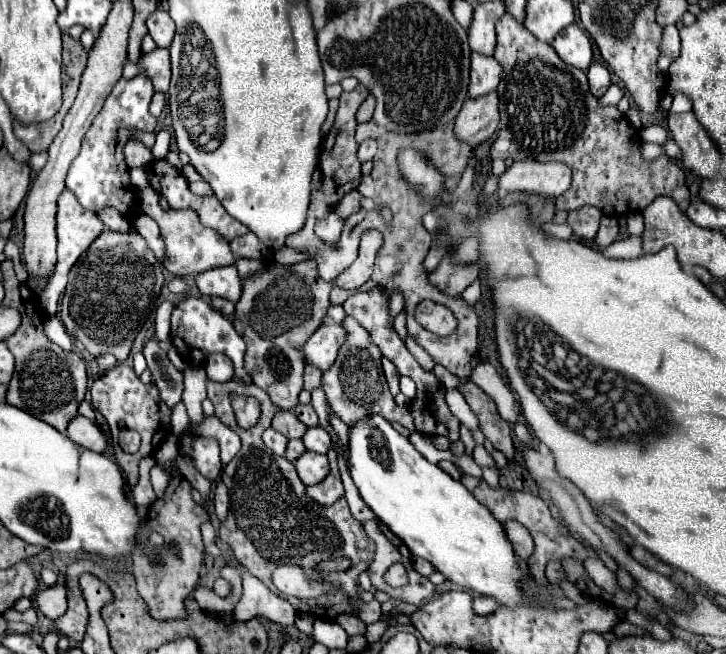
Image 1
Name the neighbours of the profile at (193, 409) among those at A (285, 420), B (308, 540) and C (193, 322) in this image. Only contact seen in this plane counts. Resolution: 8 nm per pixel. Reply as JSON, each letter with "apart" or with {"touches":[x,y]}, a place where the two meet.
{"A":"apart","B":{"touches":[206,387]},"C":{"touches":[194,365]}}

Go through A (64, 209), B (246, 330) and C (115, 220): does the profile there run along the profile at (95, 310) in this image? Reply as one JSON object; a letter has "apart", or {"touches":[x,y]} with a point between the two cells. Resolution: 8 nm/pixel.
{"A":{"touches":[77,260]},"B":"apart","C":{"touches":[119,230]}}

